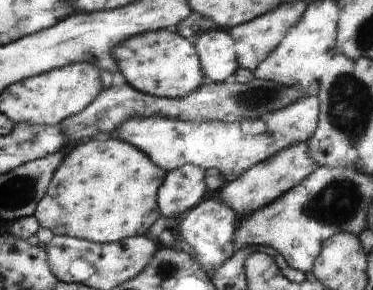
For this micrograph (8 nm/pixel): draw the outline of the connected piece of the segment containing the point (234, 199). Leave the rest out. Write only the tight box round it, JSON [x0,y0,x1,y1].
[218,143,317,218]

